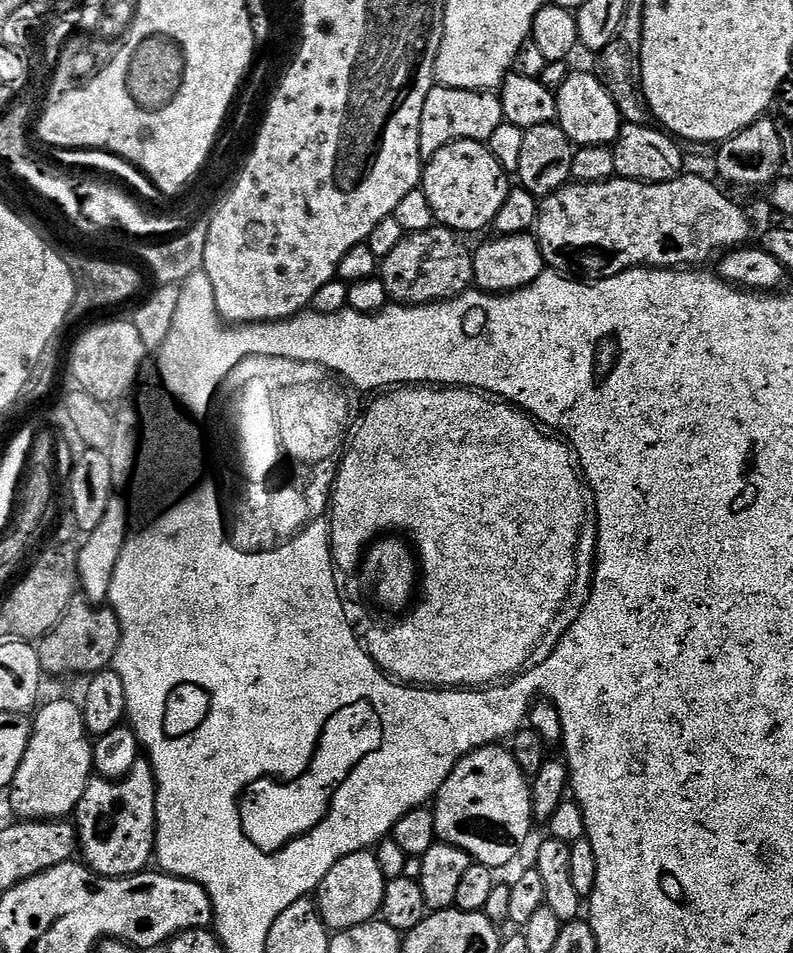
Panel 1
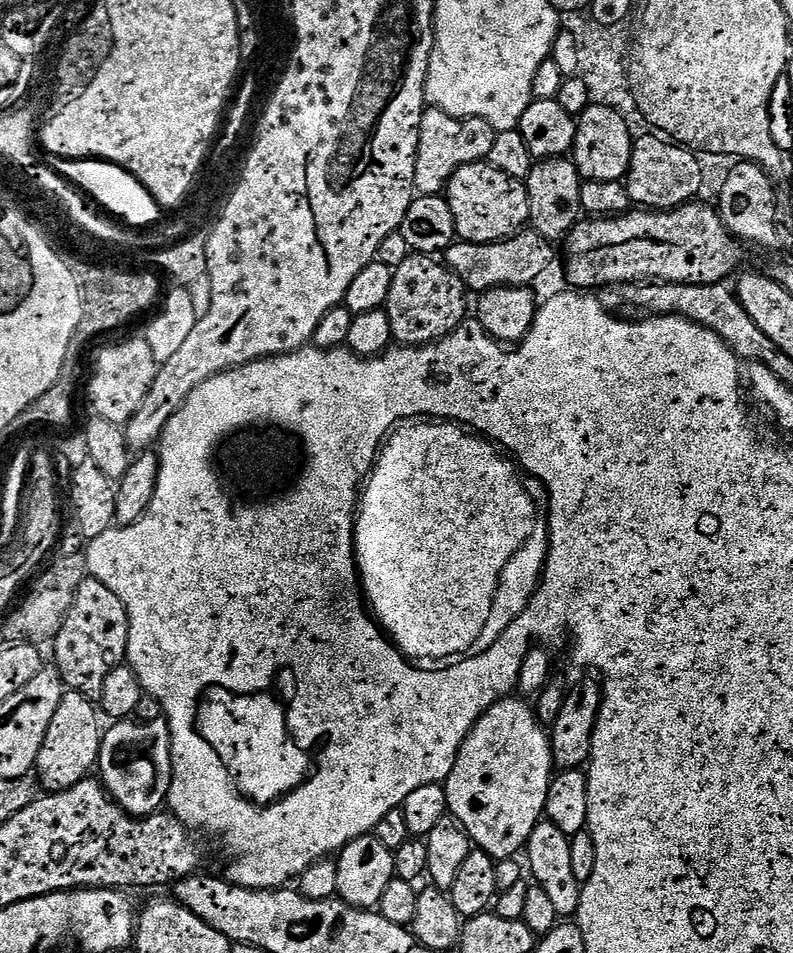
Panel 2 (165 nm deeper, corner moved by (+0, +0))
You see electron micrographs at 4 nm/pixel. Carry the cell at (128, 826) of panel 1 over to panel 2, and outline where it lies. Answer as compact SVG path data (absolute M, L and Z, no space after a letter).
M167 719L115 721L100 741L98 776L112 801L131 816L152 816L167 805L172 785L172 728Z

